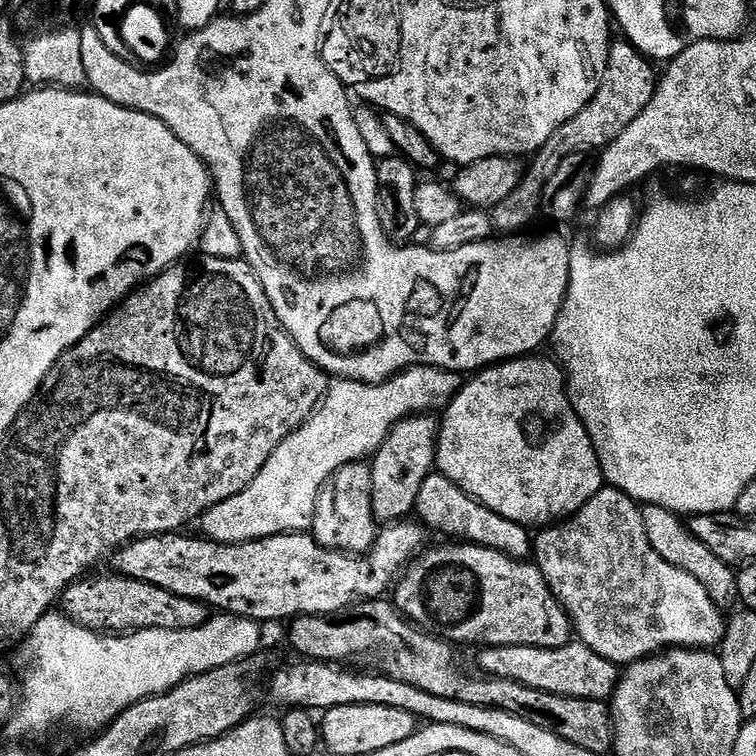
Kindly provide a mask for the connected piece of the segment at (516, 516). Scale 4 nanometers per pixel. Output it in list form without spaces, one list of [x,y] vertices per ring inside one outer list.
[[[536,358],[506,360],[503,364],[493,364],[490,368],[482,368],[449,399],[448,407],[443,409],[442,419],[438,424],[436,468],[439,475],[450,478],[450,482],[454,482],[454,486],[461,488],[468,496],[473,496],[482,506],[494,510],[494,514],[502,514],[502,518],[510,518],[510,522],[518,522],[525,526],[533,526],[532,524],[551,526],[565,518],[575,516],[578,510],[582,510],[582,506],[586,506],[586,502],[590,498],[594,498],[594,494],[598,494],[601,488],[605,487],[606,481],[604,471],[598,462],[598,454],[590,442],[590,434],[578,418],[578,414],[573,410],[572,401],[568,399],[566,377],[561,365],[552,358],[549,360],[532,359]]]

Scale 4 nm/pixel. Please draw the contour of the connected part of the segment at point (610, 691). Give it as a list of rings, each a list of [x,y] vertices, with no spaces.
[[[573,642],[561,648],[535,648],[534,646],[484,646],[479,649],[479,671],[494,678],[510,678],[510,682],[522,682],[534,690],[546,690],[550,694],[586,698],[587,700],[611,701],[616,693],[621,669],[614,662],[594,654],[590,646]]]

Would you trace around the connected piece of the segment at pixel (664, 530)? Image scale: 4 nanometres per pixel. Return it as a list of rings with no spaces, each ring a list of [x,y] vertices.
[[[643,505],[642,526],[646,526],[646,538],[650,538],[650,546],[654,546],[654,550],[658,550],[658,554],[662,554],[662,558],[666,558],[670,566],[678,566],[678,570],[686,570],[686,574],[698,578],[698,582],[702,582],[702,586],[706,589],[706,594],[710,594],[712,601],[721,610],[731,609],[733,607],[731,604],[735,605],[739,601],[737,569],[731,564],[722,562],[722,558],[718,558],[718,554],[714,554],[714,550],[706,546],[706,542],[702,542],[692,533],[687,523],[677,513],[662,506]]]

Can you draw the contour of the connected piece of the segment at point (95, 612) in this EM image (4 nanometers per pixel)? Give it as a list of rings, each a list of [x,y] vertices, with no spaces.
[[[115,574],[107,575],[96,576],[93,580],[81,578],[69,584],[58,601],[63,615],[92,632],[108,634],[127,634],[142,630],[194,630],[210,618],[208,605],[200,600],[182,598],[150,582]]]

